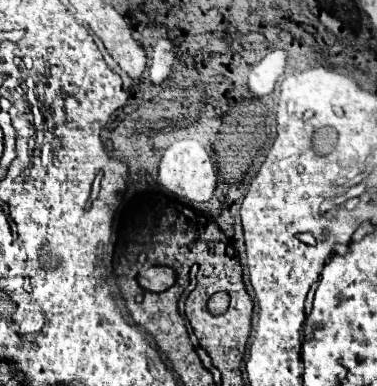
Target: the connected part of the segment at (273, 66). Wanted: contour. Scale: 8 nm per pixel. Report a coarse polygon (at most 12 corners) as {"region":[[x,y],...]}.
{"region":[[267,53],[251,67],[247,89],[269,95],[285,69],[287,53]]}

